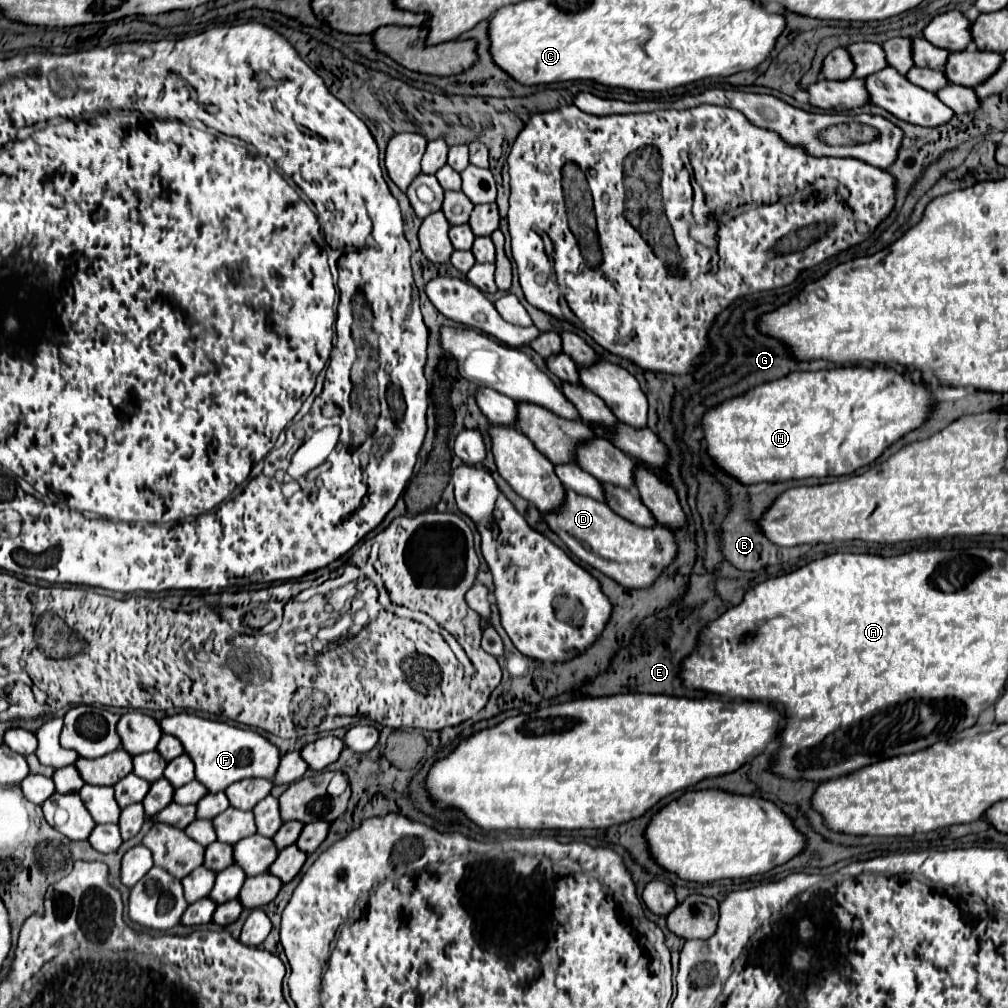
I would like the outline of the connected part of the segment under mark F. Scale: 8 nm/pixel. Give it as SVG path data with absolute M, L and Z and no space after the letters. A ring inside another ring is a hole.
M178 713L172 717L164 717L160 721L164 733L170 733L180 739L186 753L192 757L196 765L196 779L208 787L210 793L224 791L228 785L248 779L248 777L264 777L274 779L276 767L280 765L280 751L266 737L252 729L234 727L222 721L202 719L190 713Z

